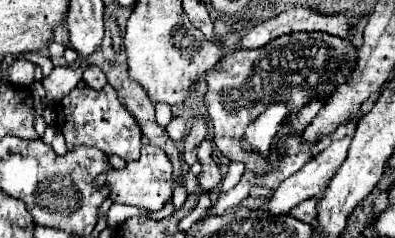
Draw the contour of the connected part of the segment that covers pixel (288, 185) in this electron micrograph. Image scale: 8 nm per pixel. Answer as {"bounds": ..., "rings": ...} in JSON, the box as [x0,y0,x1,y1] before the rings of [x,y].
{"bounds":[268,136,352,214],"rings":[[[350,136],[334,140],[326,150],[318,152],[314,160],[310,160],[302,170],[284,180],[280,188],[272,194],[268,202],[268,212],[288,214],[302,200],[322,196],[326,186],[334,178],[334,172],[338,172],[342,160],[346,160],[350,140],[352,140]]]}

